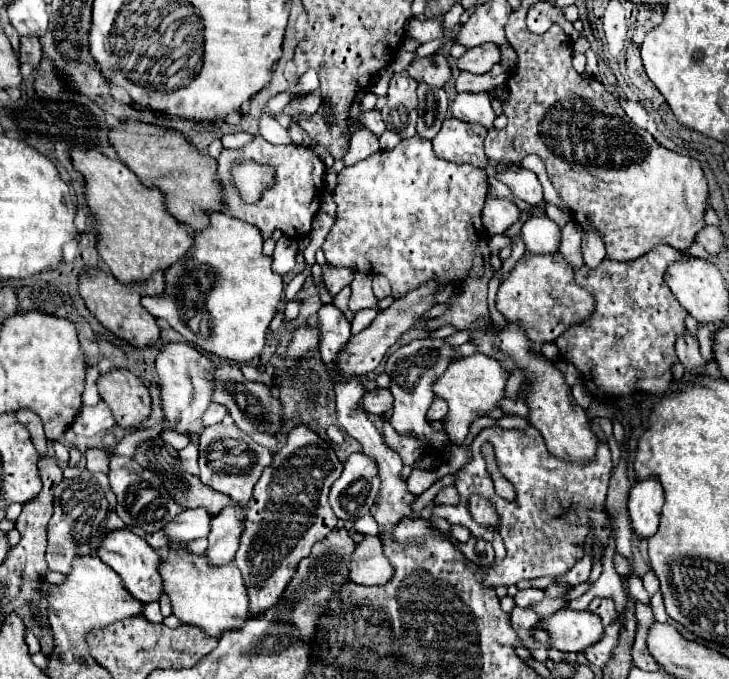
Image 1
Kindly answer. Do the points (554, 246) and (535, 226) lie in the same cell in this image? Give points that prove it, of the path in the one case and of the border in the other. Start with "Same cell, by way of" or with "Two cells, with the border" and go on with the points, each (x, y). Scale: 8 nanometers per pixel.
Same cell, by way of (543, 237)

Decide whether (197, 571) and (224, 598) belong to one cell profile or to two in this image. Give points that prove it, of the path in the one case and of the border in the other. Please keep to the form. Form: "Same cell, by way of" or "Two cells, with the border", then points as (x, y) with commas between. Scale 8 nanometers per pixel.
Same cell, by way of (206, 585)

